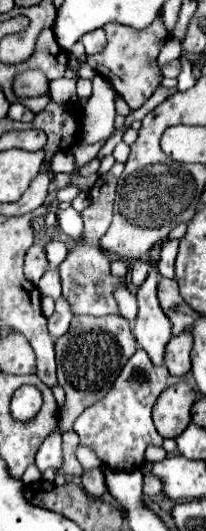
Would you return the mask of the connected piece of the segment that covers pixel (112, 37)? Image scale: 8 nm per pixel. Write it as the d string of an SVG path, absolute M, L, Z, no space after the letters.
M161 16L149 28L145 28L145 32L137 32L121 24L107 24L103 30L107 32L105 50L99 54L87 56L85 62L113 84L117 94L129 104L131 110L137 110L153 94L153 90L161 84L163 76L157 68L157 54L167 40L167 30L161 22Z

